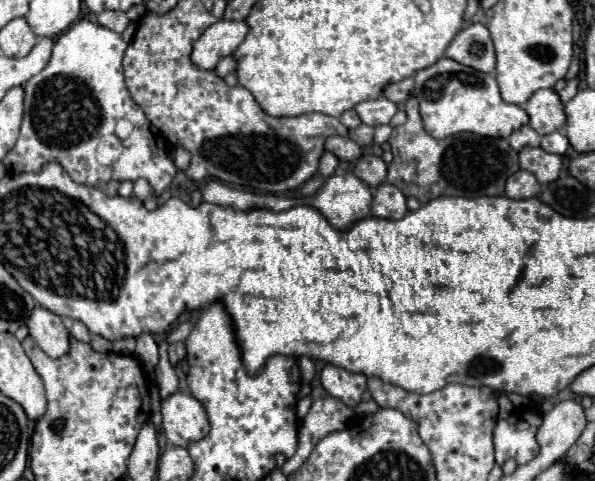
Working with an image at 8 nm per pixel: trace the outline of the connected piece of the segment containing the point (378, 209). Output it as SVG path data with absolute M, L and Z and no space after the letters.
M380 184L372 200L372 216L400 220L406 214L406 196L392 184Z

